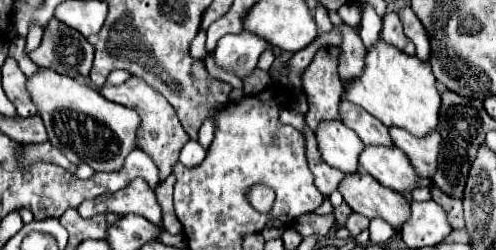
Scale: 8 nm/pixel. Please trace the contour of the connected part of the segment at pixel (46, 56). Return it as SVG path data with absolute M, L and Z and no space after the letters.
M55 17L45 25L41 45L29 53L39 67L55 69L69 77L89 77L93 65L93 45L75 29L57 21Z

